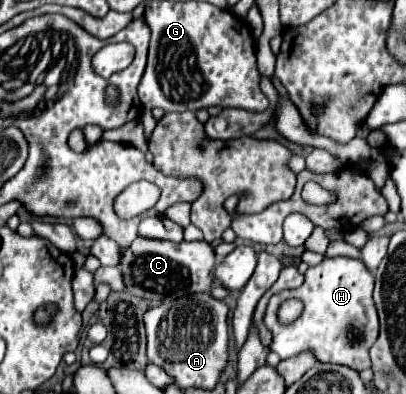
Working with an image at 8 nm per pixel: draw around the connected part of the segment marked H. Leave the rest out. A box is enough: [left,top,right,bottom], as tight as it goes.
[264,257,378,371]

